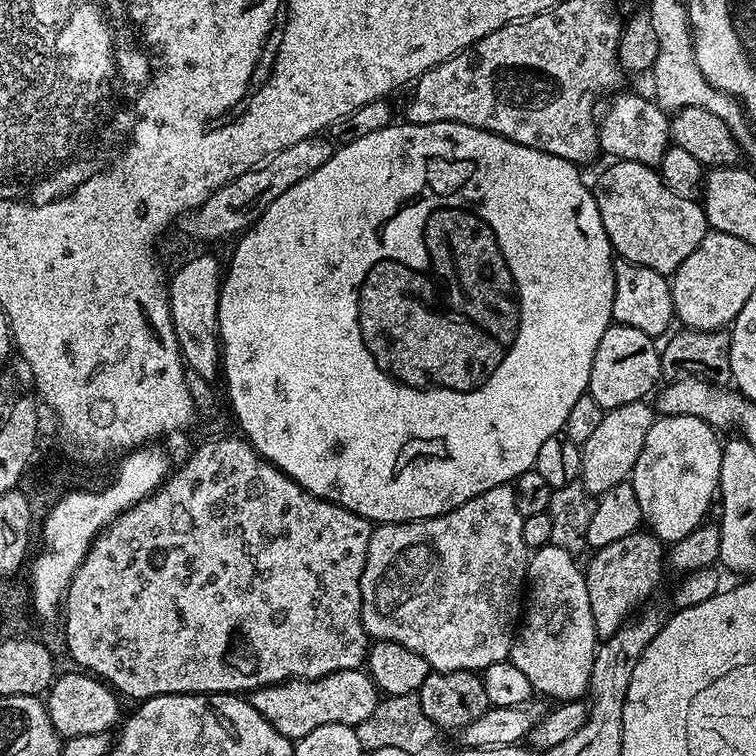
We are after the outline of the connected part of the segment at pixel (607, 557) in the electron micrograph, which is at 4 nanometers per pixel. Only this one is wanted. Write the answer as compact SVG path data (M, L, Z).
M647 530L626 534L610 546L602 546L591 553L588 566L583 569L590 596L590 610L596 623L596 635L607 638L623 626L633 615L649 603L652 591L666 573L666 548L657 536Z

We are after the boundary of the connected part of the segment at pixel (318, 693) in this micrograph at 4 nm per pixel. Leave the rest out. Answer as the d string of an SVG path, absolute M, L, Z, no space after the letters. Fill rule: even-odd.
M360 668L342 670L334 674L326 674L317 680L283 680L280 684L271 684L265 688L257 688L250 699L254 710L293 742L310 734L310 730L318 730L318 726L331 724L351 724L363 722L374 713L374 708L382 699L381 693L367 671Z

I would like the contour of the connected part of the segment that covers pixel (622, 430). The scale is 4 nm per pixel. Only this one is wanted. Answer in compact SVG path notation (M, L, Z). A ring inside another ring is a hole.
M644 400L605 411L602 422L594 429L591 438L586 438L580 449L579 483L583 484L587 492L605 492L610 490L610 486L618 486L618 482L631 477L634 462L638 462L638 454L642 454L642 446L646 442L646 434L653 419L653 405Z

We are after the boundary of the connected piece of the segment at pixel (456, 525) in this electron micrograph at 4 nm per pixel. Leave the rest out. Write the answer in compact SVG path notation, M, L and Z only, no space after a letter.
M512 484L494 486L494 490L486 490L486 494L478 494L478 498L470 498L470 502L462 502L454 510L441 516L426 518L425 520L411 520L401 524L377 524L373 527L370 538L370 550L366 556L366 566L362 570L362 606L360 613L364 622L364 629L373 641L385 640L398 642L398 646L406 646L406 650L414 650L414 654L422 654L426 658L429 669L433 672L449 672L450 670L466 670L479 673L489 668L494 662L509 659L518 629L518 621L522 616L522 601L526 596L526 577L530 549L526 542L522 542L522 526L519 522L513 524L496 524L496 520L517 519L516 490Z

